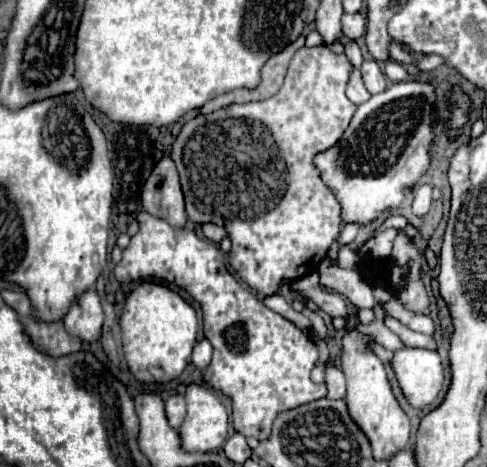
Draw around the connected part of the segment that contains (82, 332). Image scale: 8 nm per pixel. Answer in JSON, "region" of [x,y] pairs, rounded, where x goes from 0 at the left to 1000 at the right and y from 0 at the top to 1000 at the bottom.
{"region":[[[195,621],[170,625],[158,647],[142,660],[129,694],[146,719],[162,724],[166,732],[199,732],[207,719],[211,698],[211,664],[203,651],[203,634]]]}

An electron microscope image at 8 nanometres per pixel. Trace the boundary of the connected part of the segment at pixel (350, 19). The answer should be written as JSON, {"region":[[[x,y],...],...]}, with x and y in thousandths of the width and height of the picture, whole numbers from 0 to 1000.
{"region":[[[729,26],[729,30],[704,30],[704,39],[700,39],[704,77],[717,81],[717,86],[733,86],[737,77],[749,73],[749,60],[754,60],[749,51],[754,47],[749,47],[749,39],[737,26]]]}

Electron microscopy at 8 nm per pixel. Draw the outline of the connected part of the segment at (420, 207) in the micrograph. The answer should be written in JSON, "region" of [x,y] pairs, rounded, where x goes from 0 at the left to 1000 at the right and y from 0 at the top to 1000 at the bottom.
{"region":[[[860,398],[856,411],[852,411],[852,424],[848,424],[848,458],[852,463],[873,463],[885,445],[885,398]]]}

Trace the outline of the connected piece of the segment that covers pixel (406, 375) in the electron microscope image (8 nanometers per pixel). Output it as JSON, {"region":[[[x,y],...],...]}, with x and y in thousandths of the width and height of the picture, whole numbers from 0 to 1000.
{"region":[[[823,745],[803,771],[828,848],[848,874],[881,869],[910,831],[910,784],[897,749]]]}

